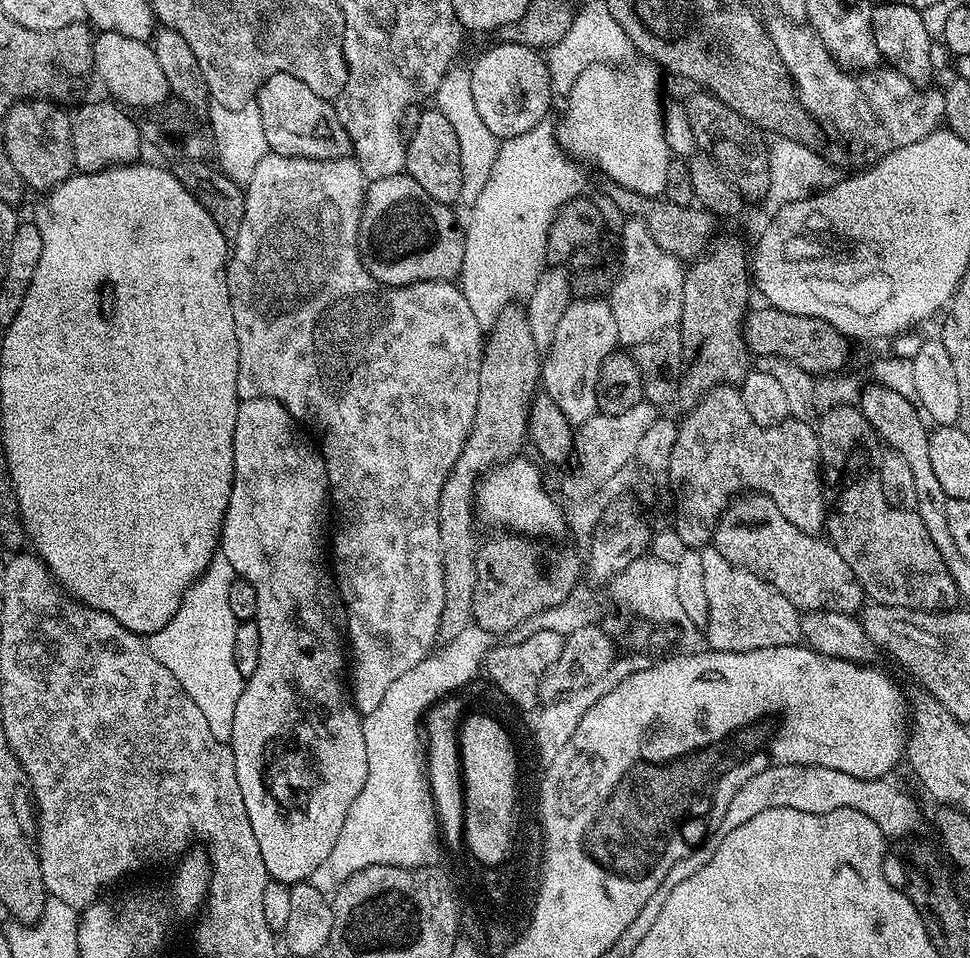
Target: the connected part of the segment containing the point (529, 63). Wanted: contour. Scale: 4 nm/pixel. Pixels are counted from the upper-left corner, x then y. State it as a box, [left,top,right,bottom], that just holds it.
[470,42,554,142]

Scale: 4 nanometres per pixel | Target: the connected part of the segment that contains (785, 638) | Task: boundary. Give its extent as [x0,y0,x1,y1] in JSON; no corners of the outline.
[700,546,802,652]

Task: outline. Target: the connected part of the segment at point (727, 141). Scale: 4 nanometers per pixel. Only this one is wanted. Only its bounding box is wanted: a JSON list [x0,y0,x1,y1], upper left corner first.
[683,90,770,205]

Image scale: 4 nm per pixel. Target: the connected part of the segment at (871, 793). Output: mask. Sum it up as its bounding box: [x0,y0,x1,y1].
[715,764,916,838]

